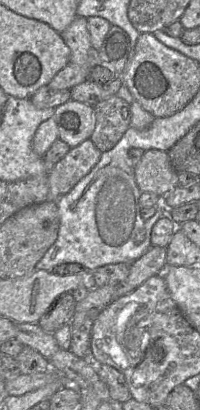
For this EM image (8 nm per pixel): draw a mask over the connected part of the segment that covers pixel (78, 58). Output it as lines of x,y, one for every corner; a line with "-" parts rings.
77,16
61,33
62,39
70,49
70,63
93,66
93,48
87,26
87,18

